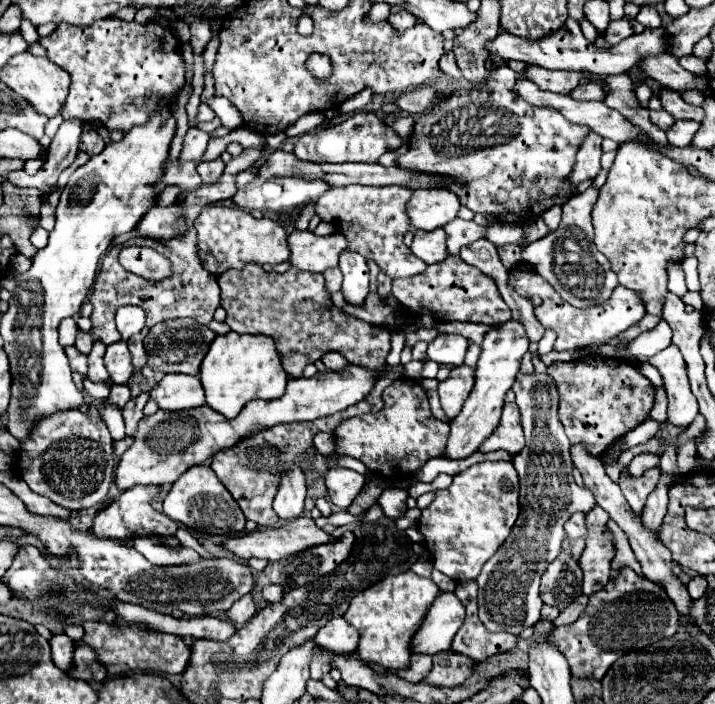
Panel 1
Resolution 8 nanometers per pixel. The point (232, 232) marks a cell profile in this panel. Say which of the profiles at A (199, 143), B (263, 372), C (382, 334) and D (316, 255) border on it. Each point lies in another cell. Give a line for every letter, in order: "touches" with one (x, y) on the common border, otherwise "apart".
A: apart
B: apart
C: touches (239, 268)
D: touches (287, 245)

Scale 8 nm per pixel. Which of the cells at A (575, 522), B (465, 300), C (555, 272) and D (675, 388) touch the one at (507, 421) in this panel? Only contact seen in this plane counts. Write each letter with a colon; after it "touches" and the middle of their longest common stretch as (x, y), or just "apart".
A: apart
B: apart
C: apart
D: apart

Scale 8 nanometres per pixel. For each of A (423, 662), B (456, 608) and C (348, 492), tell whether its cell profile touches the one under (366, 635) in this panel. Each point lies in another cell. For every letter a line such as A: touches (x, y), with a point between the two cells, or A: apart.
A: touches (408, 665)
B: touches (422, 622)
C: apart

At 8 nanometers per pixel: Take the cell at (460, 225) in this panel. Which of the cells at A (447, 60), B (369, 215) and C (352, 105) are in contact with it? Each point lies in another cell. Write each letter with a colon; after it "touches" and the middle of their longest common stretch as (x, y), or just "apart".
A: apart
B: apart
C: apart

